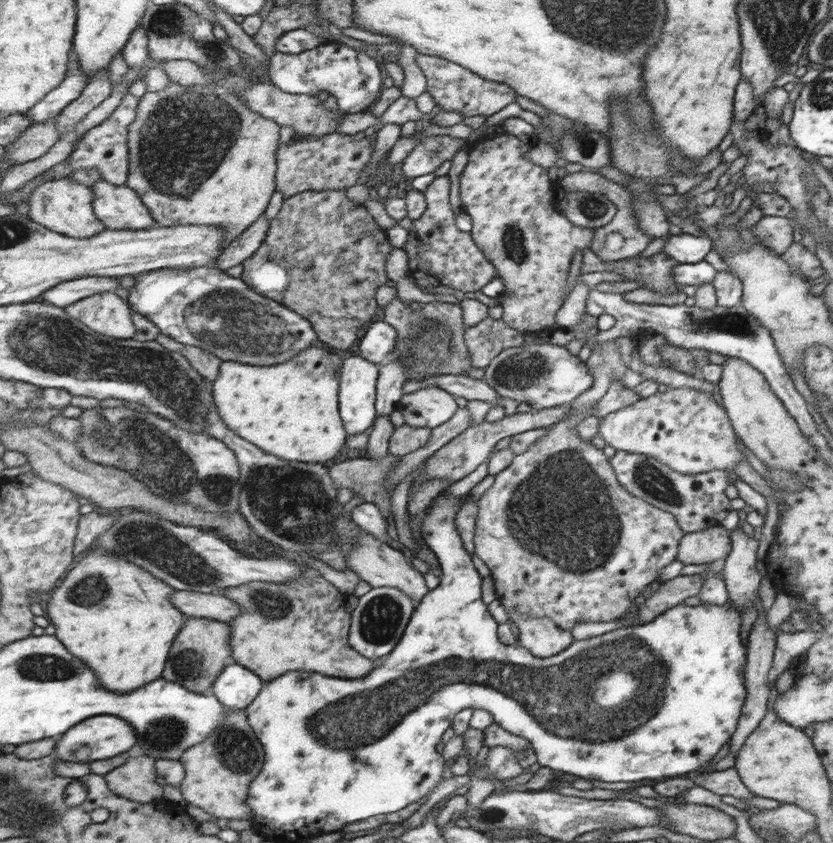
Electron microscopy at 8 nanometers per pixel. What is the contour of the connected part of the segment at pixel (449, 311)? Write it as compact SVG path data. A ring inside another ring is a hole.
M395 297L382 307L380 320L390 324L398 333L398 346L391 350L390 357L402 360L407 380L424 381L427 376L444 374L465 375L463 371L472 367L471 354L463 339L465 326L459 304L432 301L413 310Z

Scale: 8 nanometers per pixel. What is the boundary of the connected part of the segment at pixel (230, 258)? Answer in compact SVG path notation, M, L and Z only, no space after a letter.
M264 216L260 218L255 224L251 225L244 234L216 260L217 266L221 270L228 271L230 268L239 264L245 265L254 254L263 246L270 230L271 221L267 221Z

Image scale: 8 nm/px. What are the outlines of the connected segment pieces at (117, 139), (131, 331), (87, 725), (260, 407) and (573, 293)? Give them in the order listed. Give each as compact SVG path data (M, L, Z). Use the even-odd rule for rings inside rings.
M130 93L125 95L115 113L101 125L89 130L82 137L70 156L70 164L74 170L99 170L102 179L117 186L126 185L129 178L131 160L129 149L129 128L137 120L141 98Z
M100 292L66 307L68 315L78 318L89 328L118 339L133 339L138 333L131 314L132 307L121 296L109 292Z
M97 716L97 718L89 718L89 722L81 722L81 726L75 726L69 734L65 734L65 738L58 742L55 757L57 760L65 762L90 764L129 753L139 740L137 729L133 728L123 718L115 718L115 716L101 718L101 716Z
M321 344L302 350L281 366L245 366L241 362L224 361L220 366L220 377L212 384L211 392L225 424L245 440L288 461L323 463L335 459L345 442L349 442L349 433L340 413L343 365L343 353Z
M576 279L573 289L569 291L569 296L563 300L561 306L555 311L554 321L558 328L568 328L574 330L575 326L581 322L581 316L585 312L585 299L590 290L587 285Z

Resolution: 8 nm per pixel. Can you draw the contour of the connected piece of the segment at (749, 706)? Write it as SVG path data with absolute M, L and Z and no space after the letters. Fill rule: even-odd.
M757 616L755 622L751 626L747 640L748 648L748 665L745 666L745 685L747 685L747 698L745 698L742 716L738 723L738 729L732 734L729 751L735 756L737 751L742 747L745 737L753 732L760 722L764 720L767 714L767 698L769 698L769 688L767 688L766 676L771 665L771 656L775 652L775 640L773 640L773 632L767 630L765 620L761 616Z

